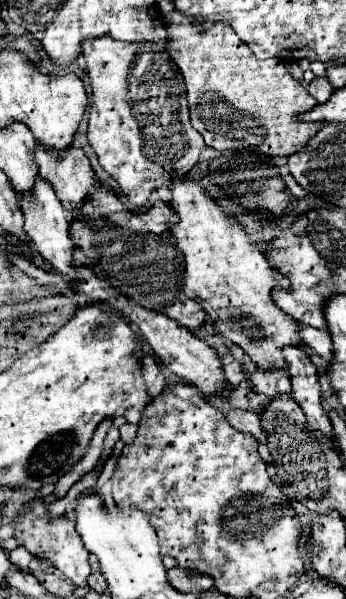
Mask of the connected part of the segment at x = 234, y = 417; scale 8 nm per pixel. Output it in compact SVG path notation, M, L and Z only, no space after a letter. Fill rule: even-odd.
M232 409L226 419L234 425L236 431L246 431L246 433L252 433L260 443L266 445L266 433L262 433L262 425L260 425L260 415L258 413L250 413L250 411L238 411L238 409Z

